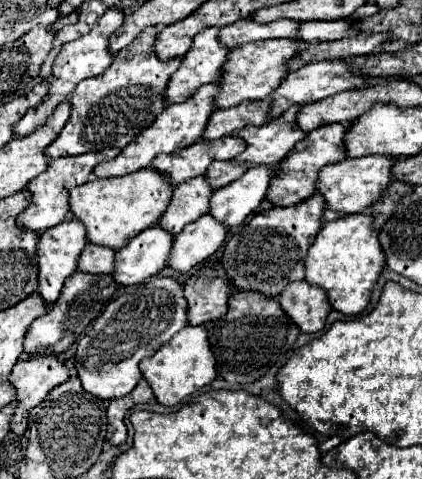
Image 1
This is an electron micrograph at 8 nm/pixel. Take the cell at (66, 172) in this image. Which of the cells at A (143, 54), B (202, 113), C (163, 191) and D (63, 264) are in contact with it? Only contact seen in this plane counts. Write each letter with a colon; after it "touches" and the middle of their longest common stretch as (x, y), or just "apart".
A: touches (84, 153)
B: touches (97, 165)
C: touches (69, 191)
D: touches (55, 225)

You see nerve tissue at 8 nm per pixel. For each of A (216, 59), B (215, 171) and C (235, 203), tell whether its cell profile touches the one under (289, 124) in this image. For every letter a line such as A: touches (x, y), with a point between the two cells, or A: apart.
A: apart
B: touches (242, 161)
C: touches (262, 165)

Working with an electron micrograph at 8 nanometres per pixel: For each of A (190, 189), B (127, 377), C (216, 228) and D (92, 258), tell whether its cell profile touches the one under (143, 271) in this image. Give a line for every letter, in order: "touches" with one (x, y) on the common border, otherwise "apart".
A: touches (164, 230)
B: touches (140, 283)
C: touches (170, 250)
D: touches (113, 262)

